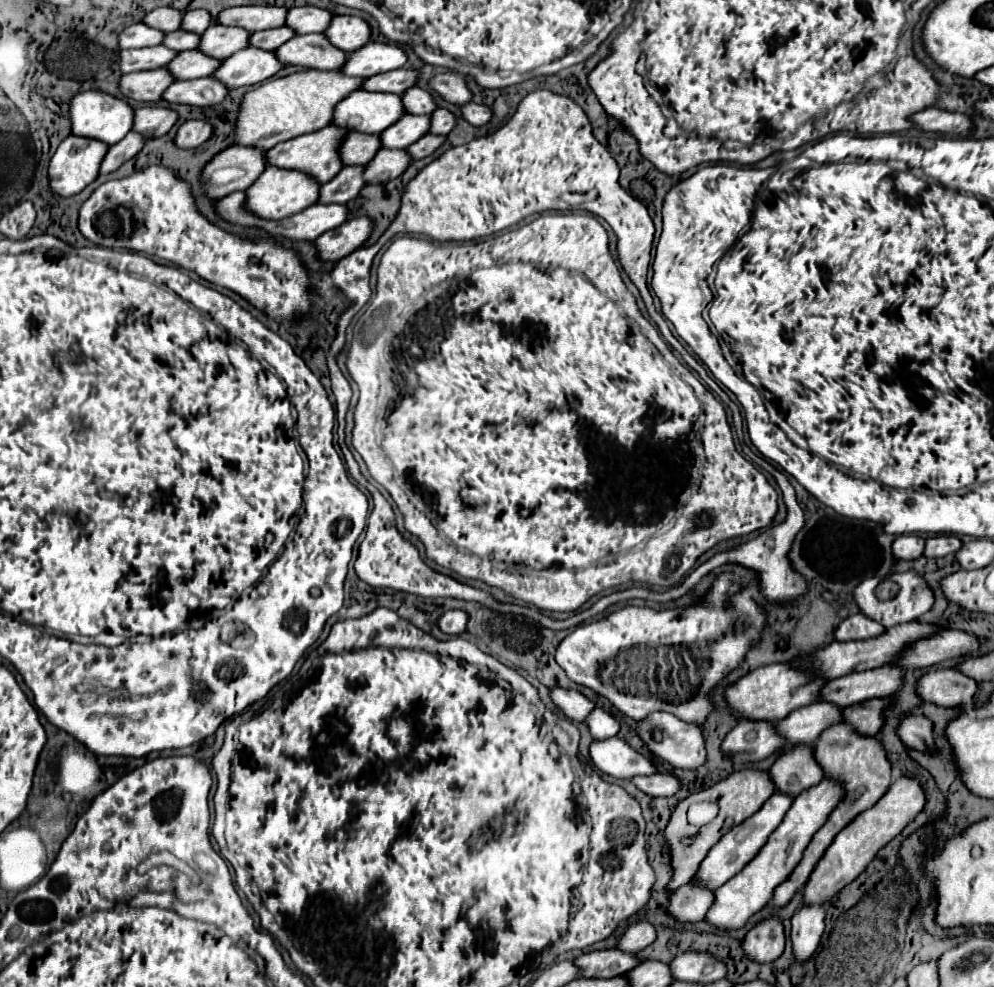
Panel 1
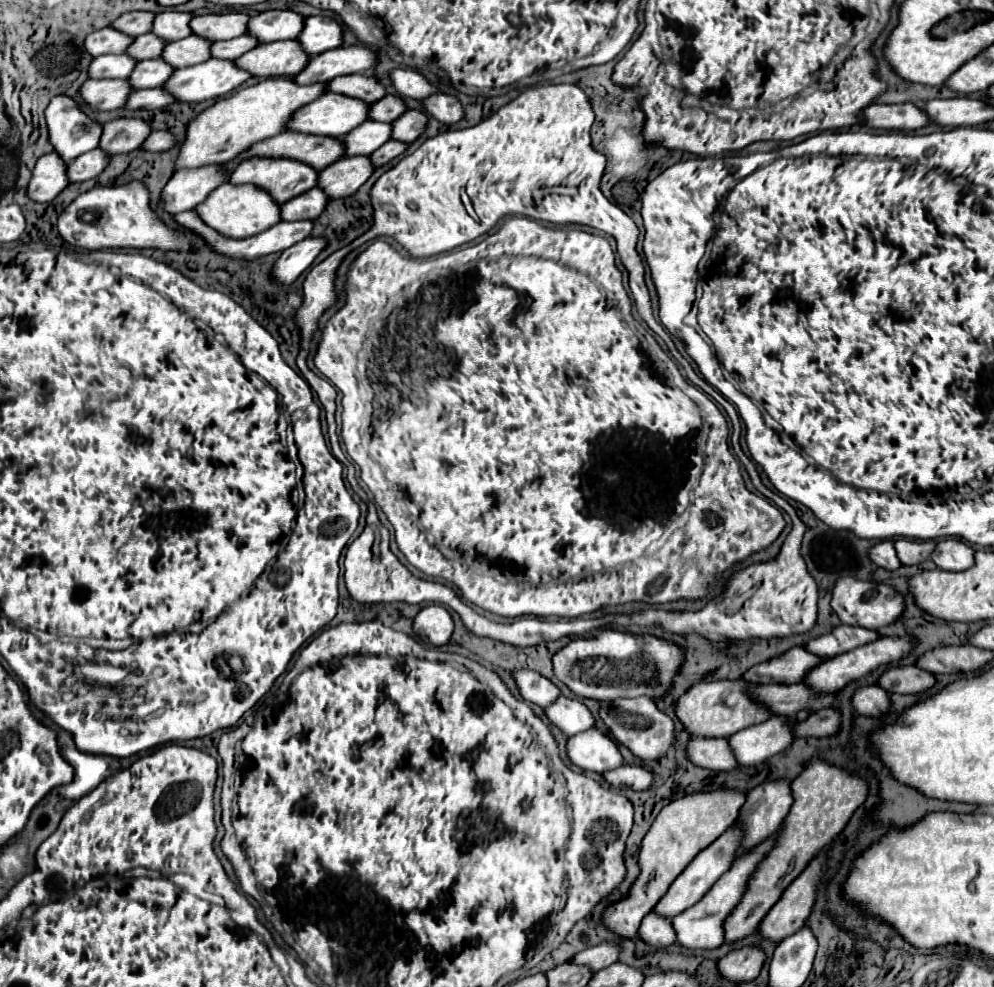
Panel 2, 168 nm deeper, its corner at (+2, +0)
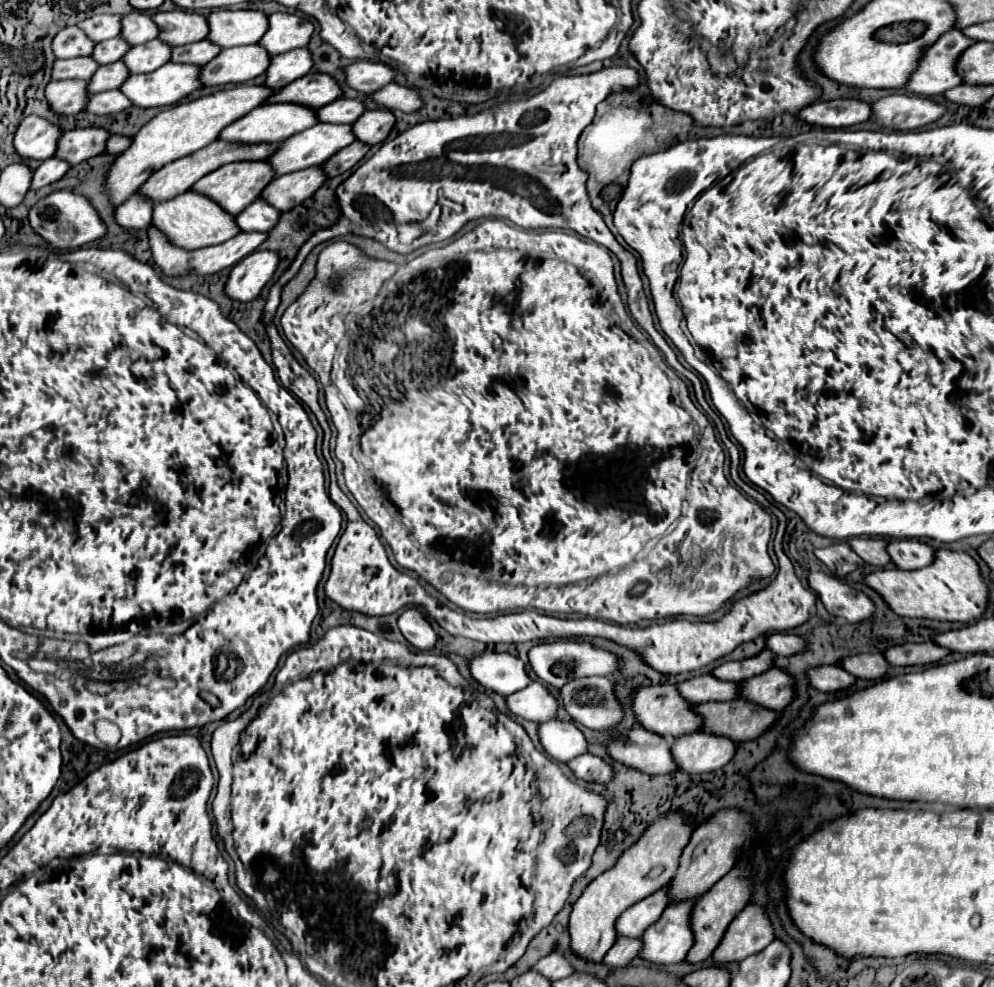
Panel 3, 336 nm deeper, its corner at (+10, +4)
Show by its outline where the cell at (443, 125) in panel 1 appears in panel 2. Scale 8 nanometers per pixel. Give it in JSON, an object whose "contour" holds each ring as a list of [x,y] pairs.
{"contour":[[[414,109],[414,111],[406,111],[392,125],[396,127],[396,131],[392,133],[392,139],[404,141],[404,143],[414,143],[426,131],[428,117],[420,109]]]}

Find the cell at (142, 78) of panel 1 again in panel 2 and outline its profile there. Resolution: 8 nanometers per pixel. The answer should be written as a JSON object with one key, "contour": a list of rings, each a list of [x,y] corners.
{"contour":[[[88,79],[80,87],[84,103],[100,111],[124,107],[132,91],[134,89],[128,79]]]}

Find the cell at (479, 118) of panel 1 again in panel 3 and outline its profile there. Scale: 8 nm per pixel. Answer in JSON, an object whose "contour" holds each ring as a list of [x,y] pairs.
{"contour":[[[388,83],[380,91],[370,93],[368,97],[386,109],[400,109],[404,113],[412,113],[422,107],[422,101],[414,89],[408,89],[396,83]]]}

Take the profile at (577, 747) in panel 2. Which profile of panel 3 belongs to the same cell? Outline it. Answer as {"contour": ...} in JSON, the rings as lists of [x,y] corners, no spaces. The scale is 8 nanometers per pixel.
{"contour":[[[558,719],[538,723],[538,737],[544,751],[562,763],[586,753],[586,739],[574,723],[564,723]]]}

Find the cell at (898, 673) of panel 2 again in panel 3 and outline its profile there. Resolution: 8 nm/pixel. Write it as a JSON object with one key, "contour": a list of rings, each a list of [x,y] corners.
{"contour":[[[858,653],[858,655],[844,657],[840,661],[840,667],[858,679],[882,679],[882,677],[886,677],[890,665],[884,659],[884,655],[880,655],[880,653],[874,653],[874,655]]]}

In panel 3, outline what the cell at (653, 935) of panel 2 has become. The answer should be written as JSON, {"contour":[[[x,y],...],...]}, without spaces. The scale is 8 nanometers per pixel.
{"contour":[[[618,939],[610,951],[604,955],[602,963],[610,969],[626,967],[640,951],[640,939]]]}

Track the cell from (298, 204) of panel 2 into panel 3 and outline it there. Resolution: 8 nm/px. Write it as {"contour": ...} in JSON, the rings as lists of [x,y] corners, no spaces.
{"contour":[[[256,199],[256,203],[248,205],[242,213],[234,217],[234,223],[244,233],[250,233],[250,231],[266,233],[270,227],[276,225],[278,217],[280,217],[280,211],[276,211],[274,207],[268,207],[268,203],[264,203],[262,199]]]}

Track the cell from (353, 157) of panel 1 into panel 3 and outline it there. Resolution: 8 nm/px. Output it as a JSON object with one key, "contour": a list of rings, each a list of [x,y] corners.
{"contour":[[[214,141],[214,143],[210,143],[208,147],[202,147],[200,151],[194,151],[194,153],[190,153],[190,155],[186,155],[186,157],[182,157],[182,159],[176,159],[174,163],[168,163],[168,165],[164,165],[162,169],[154,171],[154,173],[146,179],[146,183],[142,183],[142,185],[138,187],[136,193],[144,195],[144,197],[146,197],[148,201],[152,201],[152,203],[168,201],[168,199],[172,199],[172,197],[176,197],[176,195],[180,195],[180,193],[186,193],[186,191],[192,187],[192,183],[196,183],[196,179],[204,177],[208,171],[214,171],[216,167],[220,167],[220,165],[224,165],[224,163],[232,163],[232,161],[240,161],[240,159],[244,159],[244,161],[260,161],[260,159],[264,159],[264,155],[266,155],[268,151],[272,151],[270,145],[236,147],[236,143],[220,143],[220,141]]]}

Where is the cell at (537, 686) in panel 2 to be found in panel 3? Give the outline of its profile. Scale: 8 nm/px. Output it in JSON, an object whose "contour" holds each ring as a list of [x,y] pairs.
{"contour":[[[482,651],[482,653],[476,653],[468,659],[468,665],[470,665],[470,673],[472,677],[486,689],[492,689],[500,695],[510,695],[512,691],[520,691],[520,687],[526,687],[526,683],[530,683],[530,677],[526,675],[524,671],[524,663],[510,655],[510,653],[496,653],[496,651]]]}

